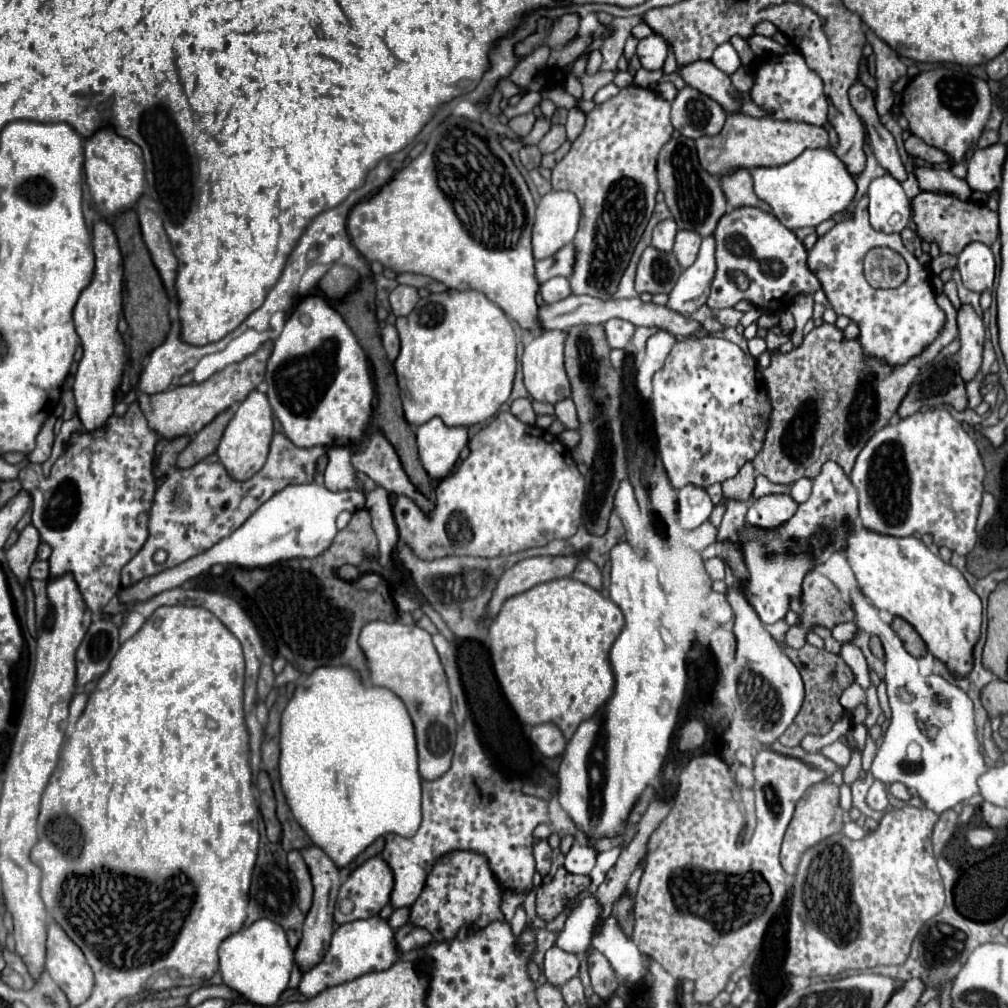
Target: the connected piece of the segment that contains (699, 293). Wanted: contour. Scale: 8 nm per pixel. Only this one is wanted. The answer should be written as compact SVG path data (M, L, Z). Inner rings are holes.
M712 235L702 239L698 259L688 269L684 269L676 287L668 295L666 305L670 311L682 313L682 315L692 315L706 303L708 293L710 293L710 283L712 283L712 277L716 271L714 249L716 249L716 241Z

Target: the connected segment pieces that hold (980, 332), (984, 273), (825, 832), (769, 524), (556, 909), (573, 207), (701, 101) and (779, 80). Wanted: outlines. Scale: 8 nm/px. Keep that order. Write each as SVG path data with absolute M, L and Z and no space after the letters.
M962 303L962 307L958 309L958 331L960 331L960 375L964 381L970 381L982 363L982 345L984 345L984 323L982 319L976 315L976 311L972 309L972 305Z
M970 243L958 255L958 269L962 283L976 293L992 289L994 283L994 255L992 249L984 243Z
M826 781L812 785L812 787L804 793L804 797L798 801L796 811L794 811L794 817L792 817L792 821L790 821L790 825L788 825L786 835L784 835L784 843L782 843L782 851L780 851L780 863L782 863L784 871L790 873L790 875L794 875L796 869L798 869L798 863L800 863L802 853L804 853L806 849L810 849L812 845L820 843L822 839L834 835L834 833L840 833L840 831L842 831L842 833L844 833L846 837L850 837L852 841L860 841L860 839L866 835L864 828L866 819L874 819L874 817L866 817L866 815L864 815L864 823L860 825L858 819L860 819L862 815L864 815L864 813L862 813L858 807L854 807L854 805L850 807L850 811L844 811L844 807L840 807L838 787L836 787L836 785L826 783Z
M768 495L762 499L752 501L748 515L746 515L746 525L760 527L760 529L776 529L784 525L796 513L798 503L788 495Z
M564 867L558 869L550 885L540 885L536 889L536 913L544 921L552 921L564 909L564 905L588 889L590 877L572 875Z
M550 191L542 197L536 209L536 223L532 229L534 259L546 259L568 245L580 221L580 205L570 191Z
M684 87L672 103L672 125L684 137L698 139L704 135L718 135L726 121L726 111L708 95Z
M786 53L774 57L770 63L762 63L756 69L756 83L752 87L752 101L782 121L804 121L810 125L824 125L828 113L828 99L824 95L824 83L814 73L800 53Z

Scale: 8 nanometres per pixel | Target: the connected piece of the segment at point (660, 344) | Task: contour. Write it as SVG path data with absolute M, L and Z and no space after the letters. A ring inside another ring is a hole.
M658 329L648 339L646 357L640 363L638 373L636 373L636 389L644 401L648 401L652 393L652 375L664 365L664 359L668 357L674 343L676 343L676 337L666 329Z

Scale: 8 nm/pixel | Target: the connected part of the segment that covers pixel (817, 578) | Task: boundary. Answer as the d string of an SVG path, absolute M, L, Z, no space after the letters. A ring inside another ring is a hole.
M818 571L806 573L802 581L802 595L800 595L800 623L790 627L786 633L786 645L800 649L804 645L806 633L810 633L816 625L832 629L834 623L844 623L854 619L854 611L850 603L846 603L834 585L834 599L832 599L832 581ZM836 615L836 621L834 621Z

